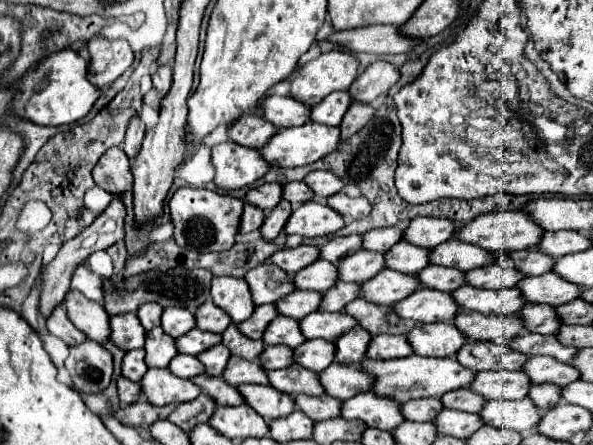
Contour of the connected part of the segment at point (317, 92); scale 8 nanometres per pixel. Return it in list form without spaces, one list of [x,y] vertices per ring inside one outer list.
[[[333,49],[301,67],[291,83],[291,97],[315,107],[333,91],[345,91],[357,79],[361,65],[349,51]]]

